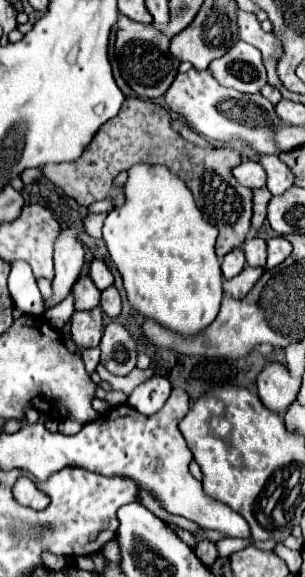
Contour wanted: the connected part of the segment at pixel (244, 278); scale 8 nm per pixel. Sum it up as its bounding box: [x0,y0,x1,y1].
[223,267,263,299]

